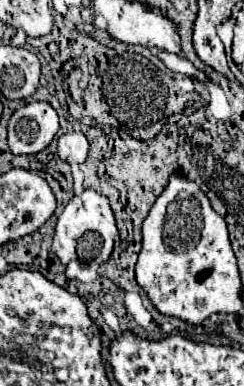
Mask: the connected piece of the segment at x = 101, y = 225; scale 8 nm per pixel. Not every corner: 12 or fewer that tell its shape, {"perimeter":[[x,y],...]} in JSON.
{"perimeter":[[83,190],[57,218],[61,264],[105,264],[117,226],[109,200]]}

